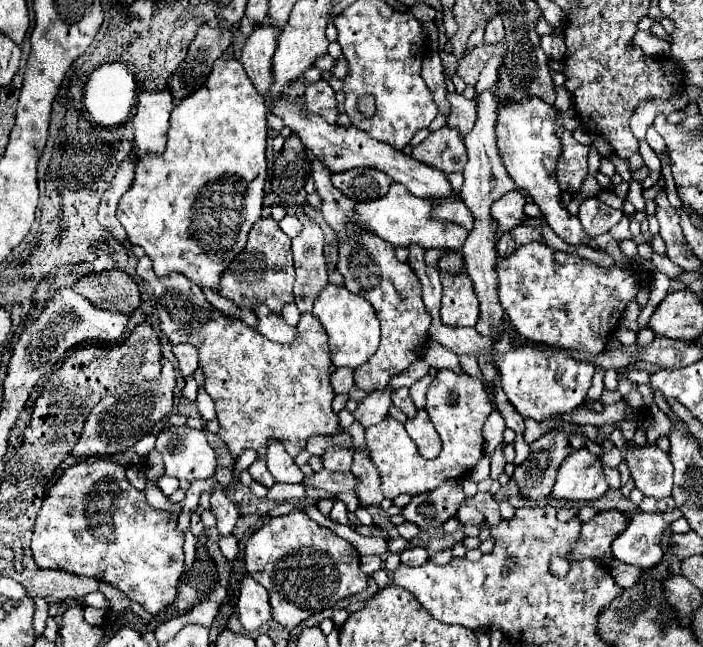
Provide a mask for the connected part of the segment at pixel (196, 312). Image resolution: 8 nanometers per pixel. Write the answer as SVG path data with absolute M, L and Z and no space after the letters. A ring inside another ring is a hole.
M143 256L137 264L137 274L149 282L153 294L157 296L157 312L161 320L161 332L171 340L171 344L191 342L199 350L199 362L205 372L205 390L215 402L217 420L219 420L219 432L217 436L229 446L233 458L239 458L239 454L247 448L253 448L257 454L265 456L267 452L267 440L279 438L289 450L289 456L297 456L307 448L307 438L315 434L331 436L339 432L339 418L333 412L333 398L335 392L331 388L331 358L329 358L329 344L327 344L327 332L321 326L321 322L313 314L303 314L301 322L297 324L297 330L301 330L301 336L293 344L275 344L269 342L263 334L249 328L241 320L231 320L223 316L219 310L215 310L207 300L205 294L197 284L191 284L189 278L185 278L179 272L173 272L169 276L157 276L153 272L149 256Z

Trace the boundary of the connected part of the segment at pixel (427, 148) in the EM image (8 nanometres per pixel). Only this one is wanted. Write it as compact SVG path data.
M449 126L439 128L425 142L415 146L411 156L419 162L425 162L427 166L443 170L445 174L463 172L467 164L463 138L457 132L457 128L449 128Z

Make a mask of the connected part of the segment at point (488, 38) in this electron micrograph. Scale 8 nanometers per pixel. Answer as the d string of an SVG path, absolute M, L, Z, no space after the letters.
M495 16L495 18L487 24L487 28L485 28L485 42L487 42L487 44L497 44L497 42L503 40L503 36L505 36L503 22L501 22L499 16Z

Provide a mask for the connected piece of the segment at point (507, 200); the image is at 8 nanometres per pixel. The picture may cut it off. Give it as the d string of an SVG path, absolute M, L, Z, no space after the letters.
M511 190L507 194L503 194L491 208L493 218L497 218L499 222L499 232L507 232L513 226L519 226L523 222L523 206L527 204L525 194L521 190Z

